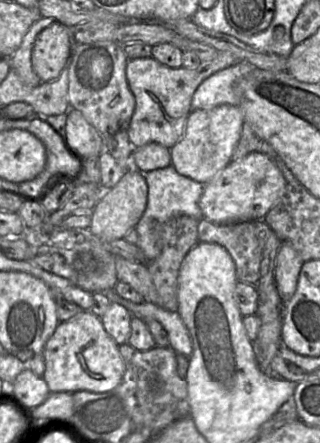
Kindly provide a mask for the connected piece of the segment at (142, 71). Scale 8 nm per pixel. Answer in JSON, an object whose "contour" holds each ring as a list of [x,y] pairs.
{"contour":[[[218,52],[211,60],[200,62],[198,67],[170,68],[152,57],[127,61],[126,79],[135,97],[135,109],[127,124],[127,136],[133,148],[156,142],[171,148],[183,136],[191,110],[191,101],[197,87],[212,74],[237,64],[238,59],[230,52]]]}

